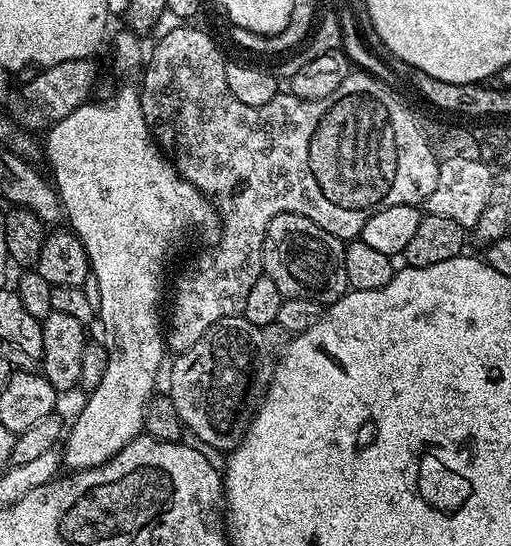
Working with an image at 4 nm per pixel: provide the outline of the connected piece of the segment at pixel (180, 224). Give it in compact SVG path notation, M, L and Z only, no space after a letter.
M136 85L125 86L122 90L117 90L110 96L106 102L96 102L90 100L76 106L71 113L63 116L54 126L48 127L47 133L43 138L43 158L49 161L48 173L51 175L51 181L56 189L57 194L61 197L61 208L64 217L67 219L68 229L77 235L77 239L83 244L83 248L89 257L89 269L99 280L99 306L95 309L96 317L101 318L101 335L100 341L105 347L107 356L107 372L103 372L103 380L99 380L99 388L88 391L85 407L77 414L77 419L73 422L73 427L68 427L67 433L63 438L63 462L70 467L70 471L90 470L96 466L102 466L107 460L111 460L118 454L123 447L131 444L131 440L142 433L145 424L145 409L149 399L155 393L153 385L157 382L157 373L161 370L161 361L167 355L167 347L163 337L163 314L161 318L161 277L165 274L165 253L169 250L173 238L180 236L184 230L209 230L218 225L219 219L217 211L214 210L212 203L204 194L200 194L186 178L182 178L177 172L177 167L169 161L163 153L160 146L153 141L153 134L149 130L147 120L143 116L139 90Z

